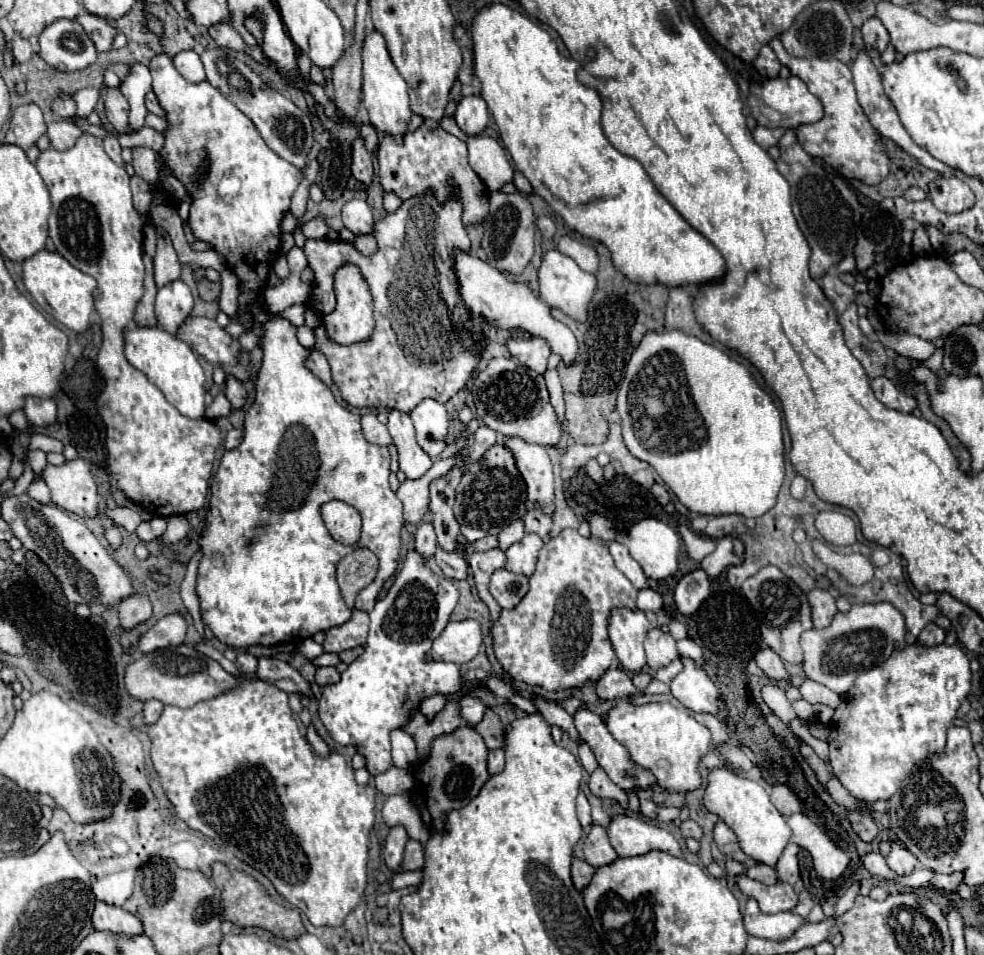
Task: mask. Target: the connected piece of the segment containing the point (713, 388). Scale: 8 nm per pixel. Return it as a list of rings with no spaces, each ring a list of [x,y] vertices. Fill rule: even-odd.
[[[680,330],[646,334],[626,366],[616,410],[622,418],[626,448],[638,460],[648,462],[688,510],[708,516],[740,514],[754,518],[774,508],[784,482],[780,412],[772,398],[754,382],[746,366],[716,346],[704,344]]]

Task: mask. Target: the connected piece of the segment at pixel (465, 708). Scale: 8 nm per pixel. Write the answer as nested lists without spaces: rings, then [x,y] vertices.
[[[466,696],[460,700],[460,710],[462,710],[462,720],[466,720],[468,724],[476,726],[482,718],[484,718],[484,712],[486,712],[486,704],[480,700],[480,698],[474,698],[474,696]]]

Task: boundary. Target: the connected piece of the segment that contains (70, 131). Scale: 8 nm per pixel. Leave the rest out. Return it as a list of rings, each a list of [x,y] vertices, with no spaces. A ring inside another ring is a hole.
[[[58,120],[48,124],[48,138],[52,142],[52,148],[56,150],[68,150],[76,144],[82,130],[72,120]]]

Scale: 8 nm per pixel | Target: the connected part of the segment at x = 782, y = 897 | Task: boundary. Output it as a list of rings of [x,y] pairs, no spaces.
[[[746,874],[736,876],[736,882],[742,894],[748,894],[750,898],[758,900],[762,912],[784,912],[792,910],[798,904],[798,896],[794,894],[790,884],[778,882],[774,886],[766,886],[762,882],[748,878]]]

